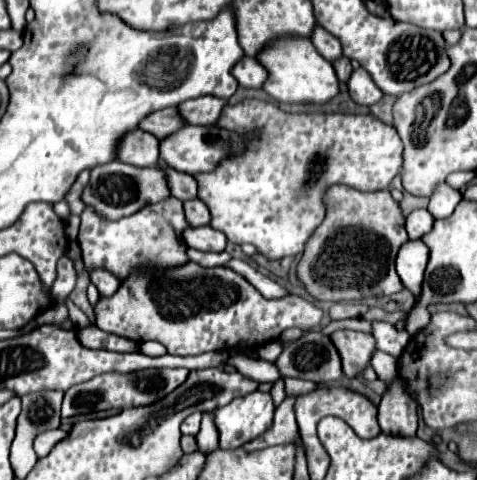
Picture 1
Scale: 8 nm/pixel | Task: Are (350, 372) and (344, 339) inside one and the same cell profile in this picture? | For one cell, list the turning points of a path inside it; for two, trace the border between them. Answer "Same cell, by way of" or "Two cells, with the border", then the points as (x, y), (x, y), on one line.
Same cell, by way of (347, 356)

